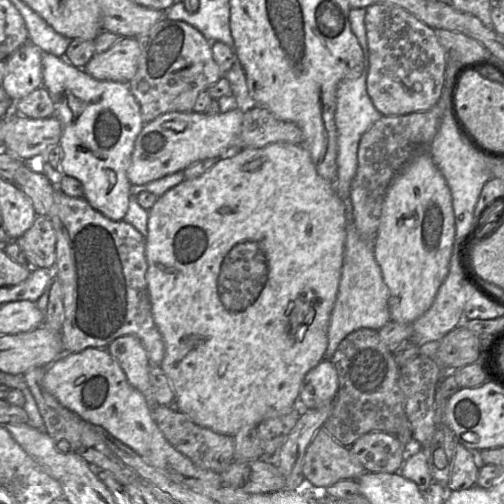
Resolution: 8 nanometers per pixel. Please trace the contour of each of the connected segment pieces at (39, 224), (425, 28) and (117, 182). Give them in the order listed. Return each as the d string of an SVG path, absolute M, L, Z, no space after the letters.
M38 215L31 228L16 242L25 256L38 268L54 269L56 262L56 234L48 217Z
M394 4L366 8L366 38L369 51L367 93L383 116L398 116L432 108L440 99L446 69L446 52L435 30Z
M42 53L43 87L47 89L54 103L62 125L59 144L62 148L61 172L78 179L84 190L84 199L105 217L121 221L124 219L130 201L131 183L127 177L136 137L143 128L140 106L128 83L99 81L83 69L71 65L65 58Z

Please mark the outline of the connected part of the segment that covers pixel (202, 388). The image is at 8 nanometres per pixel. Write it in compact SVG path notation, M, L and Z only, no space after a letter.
M272 143L262 148L233 150L201 176L185 179L158 197L148 213L146 281L153 319L165 343L160 367L171 383L178 411L201 427L233 437L246 426L257 426L263 420L282 416L297 407L306 373L324 359L327 349L330 316L344 261L347 223L346 203L339 198L334 183L318 174L308 150L300 144Z

